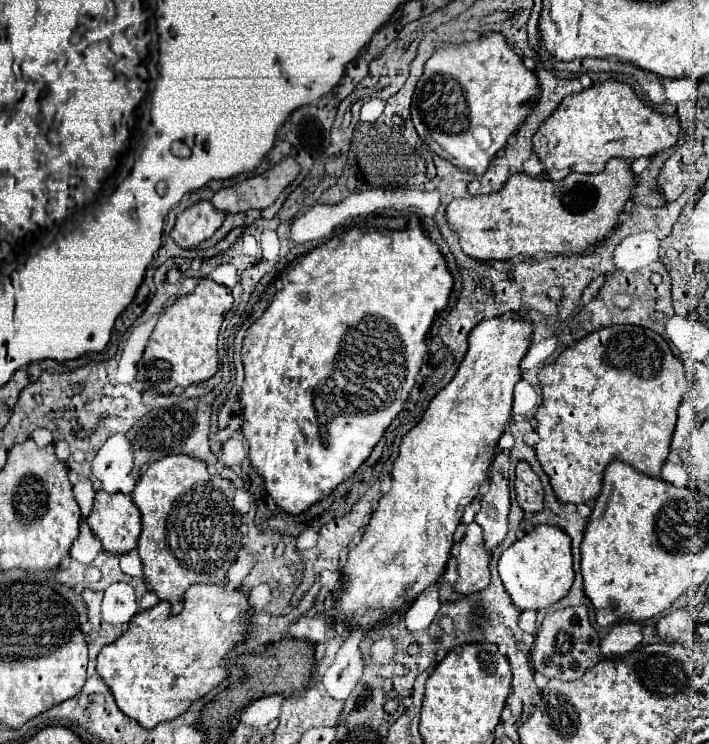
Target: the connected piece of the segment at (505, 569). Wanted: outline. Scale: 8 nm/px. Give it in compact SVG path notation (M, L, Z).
M545 524L535 526L533 532L511 544L499 558L499 576L513 600L513 604L523 610L541 610L563 596L567 596L573 584L573 562L569 536L561 528L549 528Z

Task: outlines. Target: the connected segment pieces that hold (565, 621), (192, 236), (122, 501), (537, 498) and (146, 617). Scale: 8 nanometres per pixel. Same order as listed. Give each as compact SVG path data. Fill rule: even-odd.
M571 606L571 608L557 610L553 614L547 614L539 628L539 634L535 638L531 658L529 658L535 672L543 674L547 680L559 678L563 682L579 680L589 668L593 668L601 660L603 656L599 652L599 634L589 624L585 606Z
M197 202L177 216L175 228L171 230L171 238L181 248L195 248L203 240L211 238L215 230L223 224L223 220L225 214L217 212L211 202Z
M99 490L95 494L95 504L87 522L95 536L103 542L105 552L125 554L137 548L141 534L141 514L129 494L109 494Z
M517 462L515 468L515 494L519 506L533 514L543 508L543 486L539 476L531 470L527 462Z
M193 584L185 592L183 612L177 616L171 614L169 602L159 602L149 610L137 612L137 616L133 616L129 622L127 632L99 652L97 672L111 688L123 714L137 720L143 728L155 728L159 722L185 714L195 700L209 694L229 676L223 660L235 646L245 642L251 628L251 614L253 610L249 608L249 594L245 590L227 590L225 586L217 584Z

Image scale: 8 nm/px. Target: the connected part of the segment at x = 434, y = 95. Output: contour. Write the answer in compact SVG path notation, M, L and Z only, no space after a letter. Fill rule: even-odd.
M493 32L481 36L471 42L461 44L443 44L435 50L435 54L427 60L425 72L417 82L413 104L411 104L411 120L415 124L417 134L429 144L429 148L439 154L441 158L449 160L453 166L469 172L469 174L483 174L491 162L491 158L505 148L507 138L519 130L519 126L529 116L533 104L541 96L541 86L535 72L527 70L523 58L517 56L505 42L503 34ZM475 126L487 126L491 130L493 144L483 150L479 142L473 138Z

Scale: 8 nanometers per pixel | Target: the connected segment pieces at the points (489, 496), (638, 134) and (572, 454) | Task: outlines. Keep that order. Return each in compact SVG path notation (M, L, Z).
M495 456L489 476L489 492L481 498L481 510L475 522L483 528L485 548L493 550L507 536L507 514L509 514L509 458Z
M605 80L601 84L595 84L587 90L581 90L579 94L567 96L553 116L541 124L537 134L533 136L533 150L539 156L539 160L545 166L545 174L549 180L563 180L571 172L583 172L583 174L599 174L605 170L607 160L611 158L625 158L635 160L641 156L655 156L657 152L663 152L671 148L679 138L679 116L667 116L661 112L655 112L651 106L647 106L629 84L619 80Z
M641 326L601 328L565 348L561 356L553 364L543 366L537 376L543 402L535 412L537 434L541 438L535 446L535 456L561 502L585 504L595 500L601 492L603 472L613 460L627 462L645 476L659 476L677 424L677 408L687 392L685 366L673 356L659 334L643 330Z

